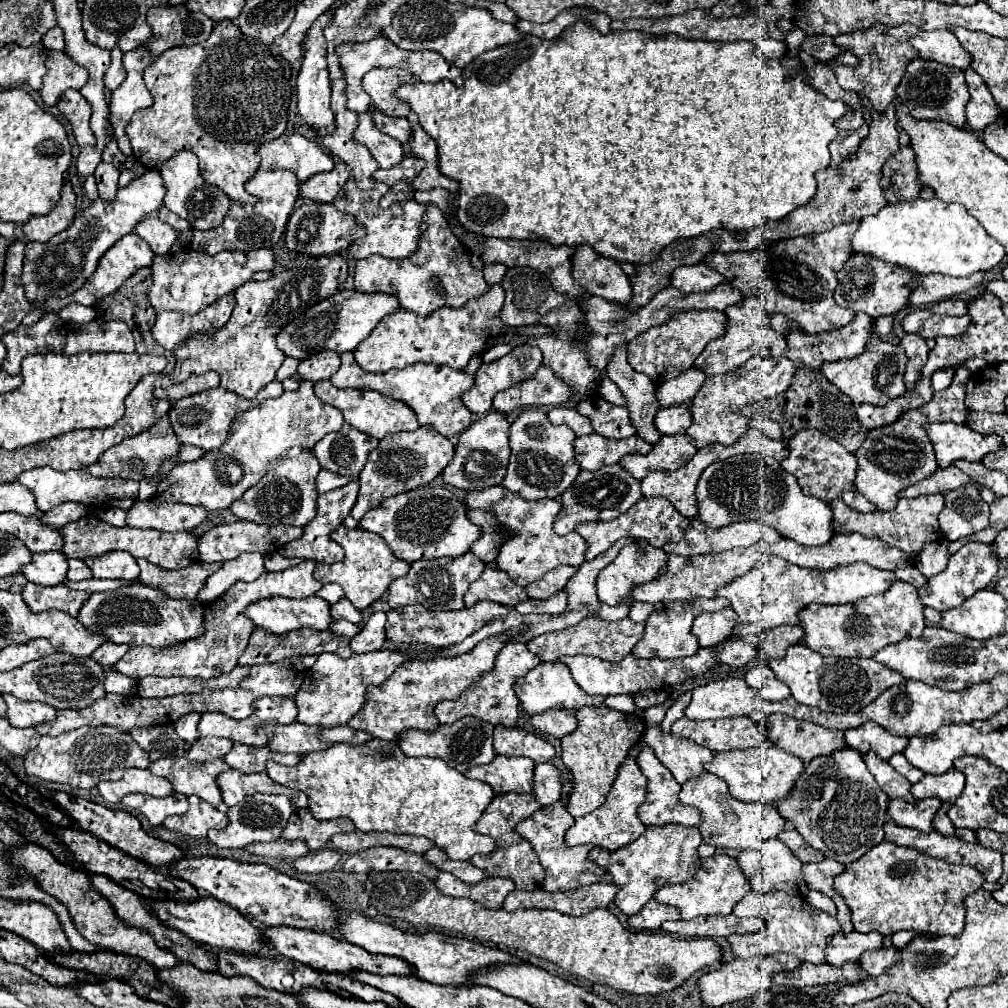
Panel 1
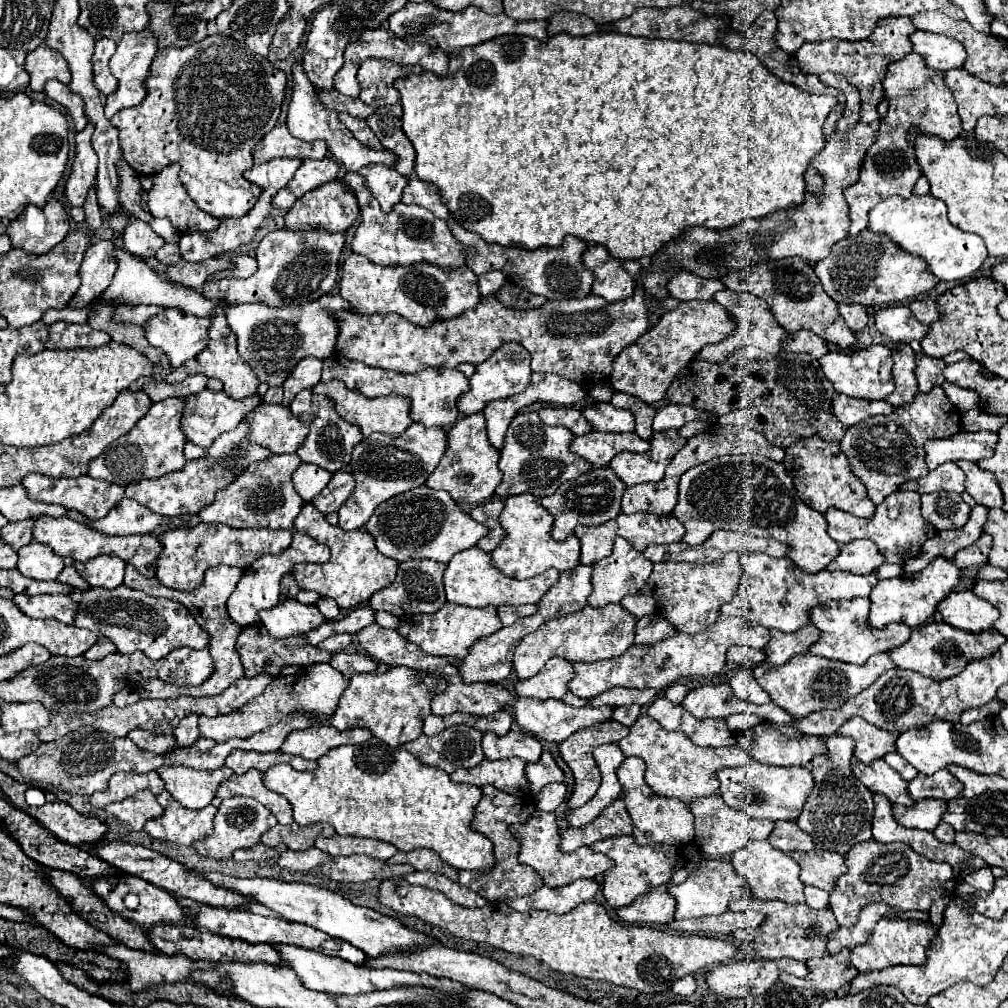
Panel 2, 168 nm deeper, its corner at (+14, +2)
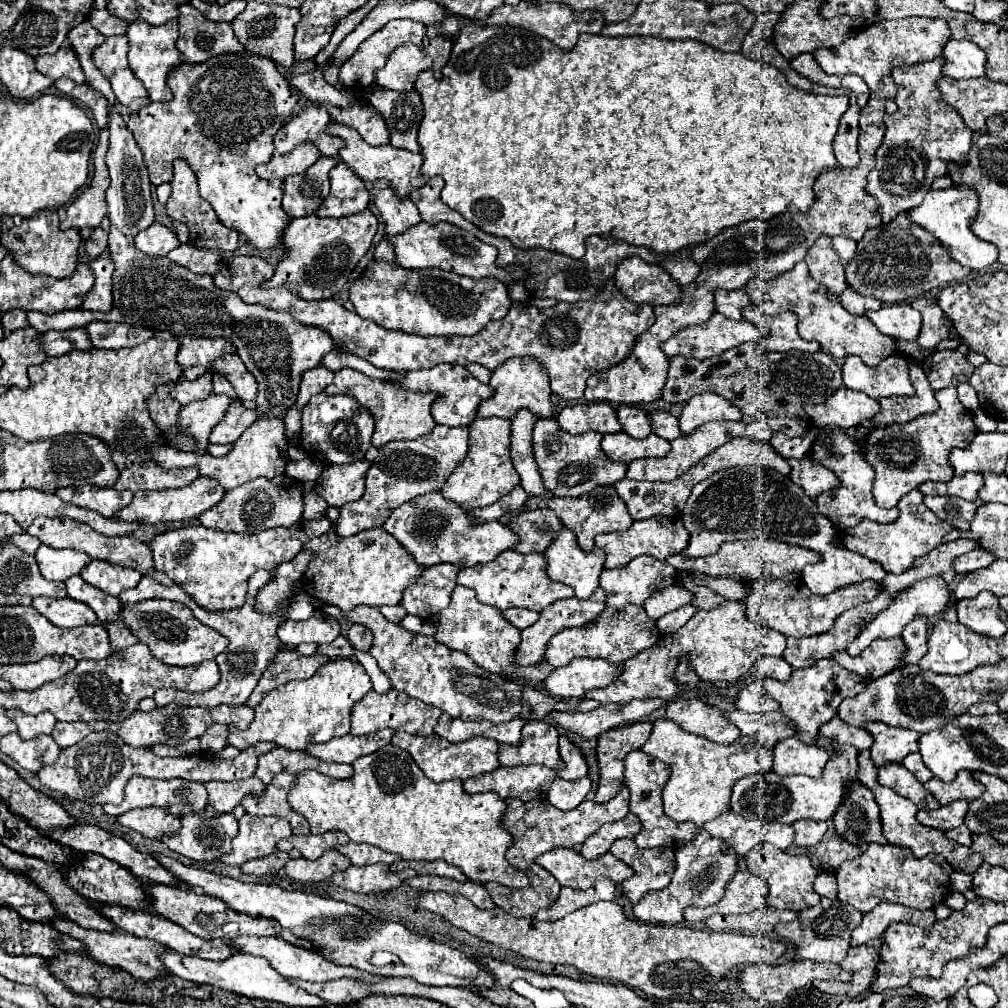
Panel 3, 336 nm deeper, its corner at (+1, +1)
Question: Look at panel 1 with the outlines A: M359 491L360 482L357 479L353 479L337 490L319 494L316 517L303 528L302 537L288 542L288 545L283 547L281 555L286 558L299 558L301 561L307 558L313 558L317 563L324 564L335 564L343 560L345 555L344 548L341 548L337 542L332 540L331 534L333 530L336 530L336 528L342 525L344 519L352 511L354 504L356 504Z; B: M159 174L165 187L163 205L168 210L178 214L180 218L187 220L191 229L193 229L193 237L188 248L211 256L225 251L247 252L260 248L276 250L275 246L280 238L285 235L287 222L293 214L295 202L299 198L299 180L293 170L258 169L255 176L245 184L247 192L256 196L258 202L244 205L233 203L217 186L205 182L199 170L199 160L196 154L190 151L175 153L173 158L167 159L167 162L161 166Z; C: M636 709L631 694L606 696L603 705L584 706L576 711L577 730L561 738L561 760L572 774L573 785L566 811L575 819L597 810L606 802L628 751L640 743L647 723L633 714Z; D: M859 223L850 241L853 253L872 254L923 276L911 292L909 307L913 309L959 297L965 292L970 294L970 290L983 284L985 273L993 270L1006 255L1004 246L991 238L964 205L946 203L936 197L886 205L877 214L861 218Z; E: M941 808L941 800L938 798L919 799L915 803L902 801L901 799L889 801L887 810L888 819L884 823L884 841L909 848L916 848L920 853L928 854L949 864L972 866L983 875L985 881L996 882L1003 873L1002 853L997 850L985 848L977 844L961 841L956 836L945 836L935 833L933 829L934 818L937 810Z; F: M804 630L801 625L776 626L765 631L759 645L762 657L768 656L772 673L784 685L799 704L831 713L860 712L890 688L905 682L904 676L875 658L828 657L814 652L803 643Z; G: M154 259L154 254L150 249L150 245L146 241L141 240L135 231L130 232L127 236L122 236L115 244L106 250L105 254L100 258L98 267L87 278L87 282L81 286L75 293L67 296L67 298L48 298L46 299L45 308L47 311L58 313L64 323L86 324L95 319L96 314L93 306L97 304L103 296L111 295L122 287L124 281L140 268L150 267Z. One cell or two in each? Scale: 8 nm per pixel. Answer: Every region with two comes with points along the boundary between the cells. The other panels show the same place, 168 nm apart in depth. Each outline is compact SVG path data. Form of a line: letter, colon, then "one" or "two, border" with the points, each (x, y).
A: one
B: two, border (232, 202), (219, 226), (205, 230), (193, 230)
C: two, border (602, 705), (617, 710), (632, 713)
D: two, border (985, 272), (979, 271), (965, 276), (928, 273), (923, 277)
E: two, border (888, 818), (900, 826), (911, 827), (925, 832), (933, 831)
F: two, border (802, 643), (791, 645), (781, 658), (771, 658), (768, 660)
G: two, border (92, 307), (71, 302), (56, 312)

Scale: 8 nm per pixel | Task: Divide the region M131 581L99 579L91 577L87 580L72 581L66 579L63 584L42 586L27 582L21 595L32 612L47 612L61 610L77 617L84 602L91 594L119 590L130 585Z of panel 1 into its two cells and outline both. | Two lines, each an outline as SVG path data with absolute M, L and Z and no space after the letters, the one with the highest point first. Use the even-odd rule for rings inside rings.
M91 577L87 580L72 581L66 579L63 584L70 588L70 590L83 590L88 594L95 594L96 592L106 592L110 590L119 590L120 587L130 585L131 581L120 581L111 579L99 579Z
M29 581L21 595L32 612L61 610L74 617L78 616L84 602L91 596L83 590L70 590L64 584L42 586Z

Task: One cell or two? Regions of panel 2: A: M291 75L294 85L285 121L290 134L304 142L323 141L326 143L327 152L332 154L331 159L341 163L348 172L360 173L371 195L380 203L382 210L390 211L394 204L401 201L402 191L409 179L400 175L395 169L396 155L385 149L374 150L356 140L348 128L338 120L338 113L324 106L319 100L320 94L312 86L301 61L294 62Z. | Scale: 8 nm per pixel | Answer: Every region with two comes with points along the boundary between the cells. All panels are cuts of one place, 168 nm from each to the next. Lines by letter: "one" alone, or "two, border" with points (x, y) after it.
A: two, border (394, 167), (384, 163), (369, 163), (363, 166), (359, 172)

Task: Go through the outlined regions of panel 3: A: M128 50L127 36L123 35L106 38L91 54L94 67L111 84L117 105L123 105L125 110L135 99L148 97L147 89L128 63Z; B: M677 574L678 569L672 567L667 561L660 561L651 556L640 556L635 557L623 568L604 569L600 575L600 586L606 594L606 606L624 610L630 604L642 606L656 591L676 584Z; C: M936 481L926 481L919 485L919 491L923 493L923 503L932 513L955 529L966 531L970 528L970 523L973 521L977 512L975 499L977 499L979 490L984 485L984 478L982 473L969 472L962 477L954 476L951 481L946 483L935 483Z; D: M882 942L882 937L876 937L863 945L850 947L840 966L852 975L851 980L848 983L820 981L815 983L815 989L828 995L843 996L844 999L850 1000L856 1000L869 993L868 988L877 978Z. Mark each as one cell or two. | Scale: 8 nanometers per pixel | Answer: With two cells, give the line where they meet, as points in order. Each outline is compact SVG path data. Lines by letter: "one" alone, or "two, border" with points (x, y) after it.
A: one
B: one
C: two, border (924, 496), (927, 494), (954, 495), (972, 502)
D: one

